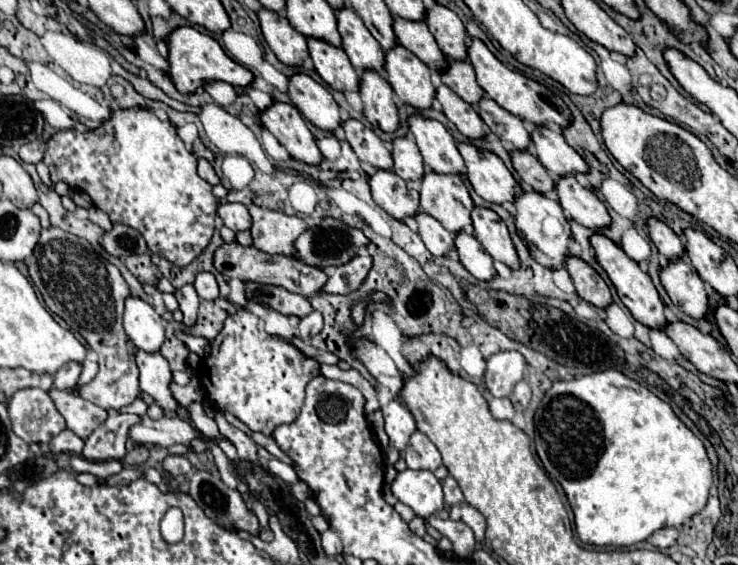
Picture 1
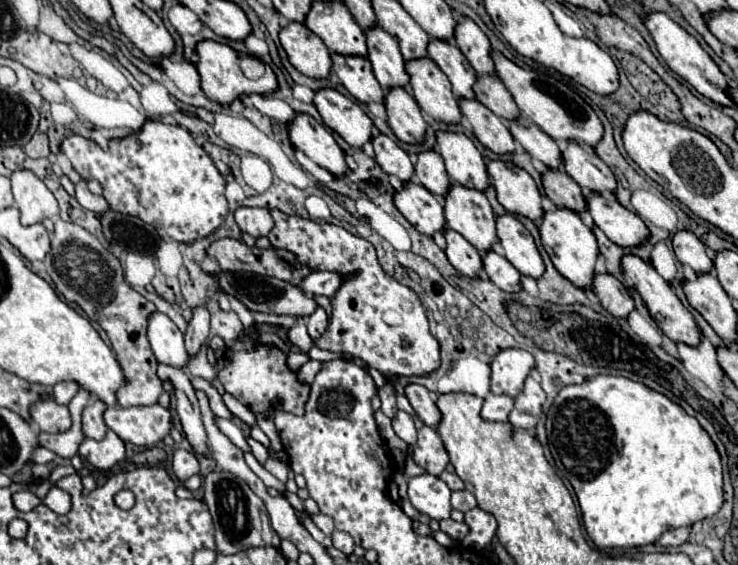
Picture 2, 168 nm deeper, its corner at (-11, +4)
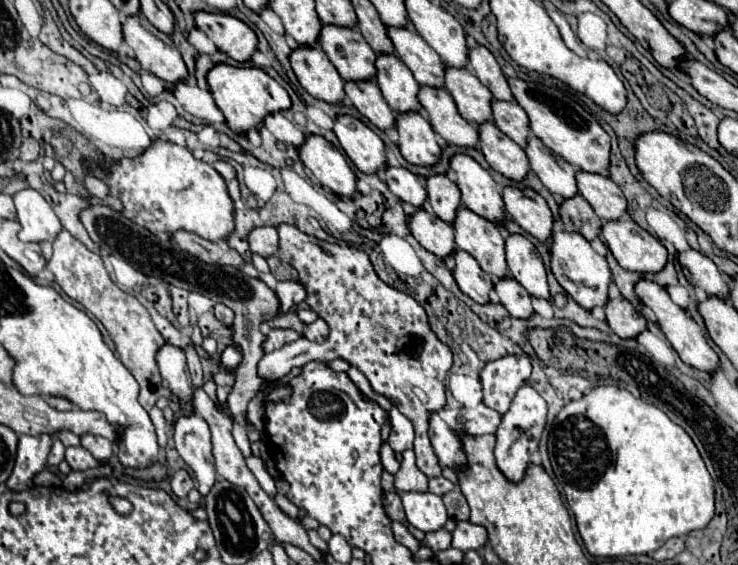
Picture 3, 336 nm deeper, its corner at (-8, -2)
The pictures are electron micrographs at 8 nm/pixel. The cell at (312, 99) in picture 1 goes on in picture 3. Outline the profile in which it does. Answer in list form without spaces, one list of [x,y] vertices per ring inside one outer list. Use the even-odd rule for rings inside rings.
[[[352,116],[334,120],[334,134],[354,166],[364,174],[378,174],[388,166],[384,140]]]

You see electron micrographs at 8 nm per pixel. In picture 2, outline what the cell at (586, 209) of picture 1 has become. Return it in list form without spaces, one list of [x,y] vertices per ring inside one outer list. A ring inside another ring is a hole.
[[[589,192],[585,200],[595,224],[611,242],[625,248],[635,248],[649,236],[645,222],[635,212],[623,208],[617,200],[607,200],[599,192]]]

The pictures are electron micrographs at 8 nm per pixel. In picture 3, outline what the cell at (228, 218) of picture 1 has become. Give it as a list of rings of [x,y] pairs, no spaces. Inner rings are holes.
[[[274,226],[254,228],[248,236],[248,242],[254,254],[260,254],[264,258],[278,256],[278,230]]]

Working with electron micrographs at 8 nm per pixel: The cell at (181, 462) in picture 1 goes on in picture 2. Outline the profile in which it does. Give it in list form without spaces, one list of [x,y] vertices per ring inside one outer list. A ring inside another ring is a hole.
[[[175,450],[173,454],[173,472],[181,482],[185,482],[189,476],[199,474],[199,462],[193,452],[187,450]]]

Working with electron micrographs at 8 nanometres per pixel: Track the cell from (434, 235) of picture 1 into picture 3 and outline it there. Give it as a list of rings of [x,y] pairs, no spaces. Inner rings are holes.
[[[456,250],[454,254],[456,270],[454,280],[458,282],[460,290],[470,296],[478,304],[488,304],[490,290],[494,288],[494,280],[480,268],[480,264],[464,250]]]

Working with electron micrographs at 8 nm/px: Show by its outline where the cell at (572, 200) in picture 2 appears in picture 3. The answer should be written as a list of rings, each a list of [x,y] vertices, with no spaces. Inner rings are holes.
[[[578,194],[572,200],[564,200],[560,206],[560,216],[566,228],[582,234],[586,240],[600,236],[602,220],[592,212],[592,206]]]

